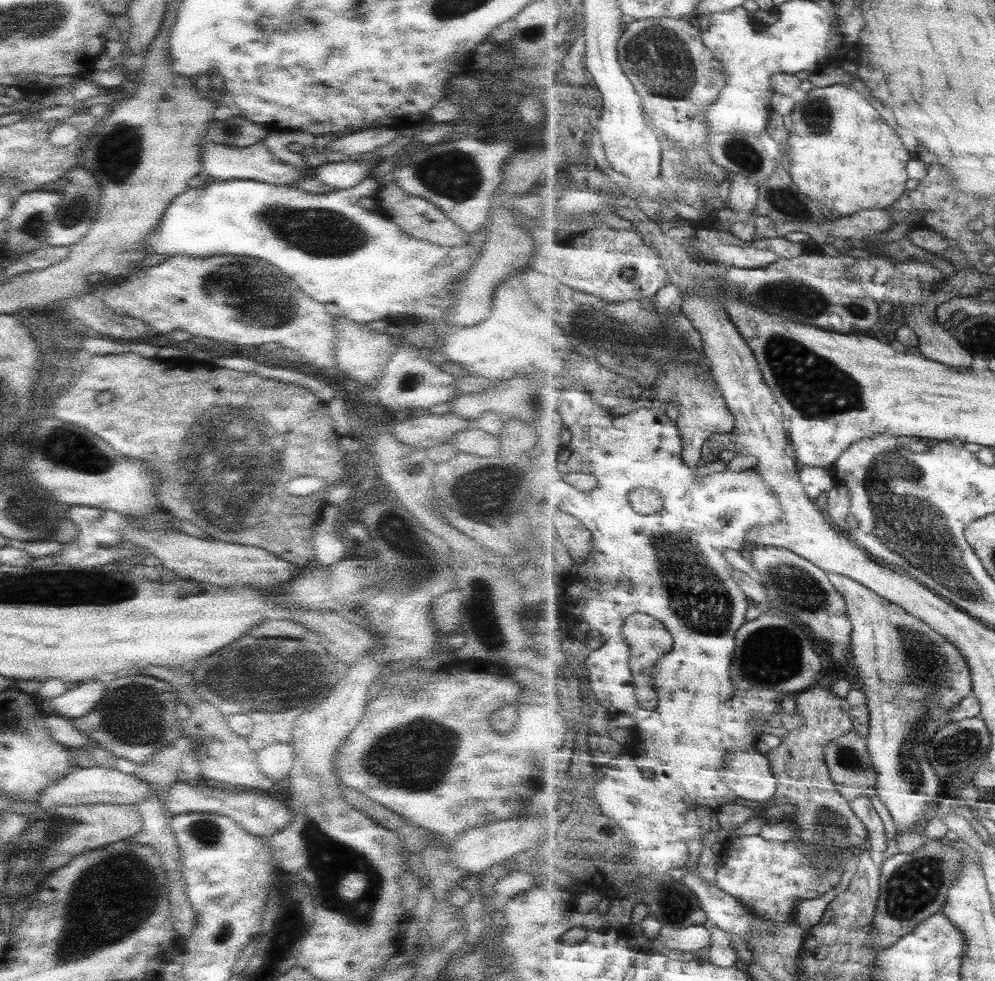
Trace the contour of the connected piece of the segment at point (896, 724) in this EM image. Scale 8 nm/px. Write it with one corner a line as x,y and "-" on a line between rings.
829,574
829,579
834,583
835,588
844,596
847,614
850,616
852,625
854,626
854,632
852,632
852,660
851,662
856,666
856,669
860,672
860,679
862,680
863,690
862,694
865,698
866,706
869,710
869,735
866,737
866,743
868,744
868,752
871,755
872,767
877,772
877,780
875,783
874,794
878,795
879,800
889,811
892,820
896,826
896,829
899,829
899,834
903,832
913,832
924,830
924,827
927,825
931,818
931,804
935,802
935,798
940,795
941,781
942,779
938,777
938,774
935,772
934,766
930,763
930,760
927,758
926,752
928,749
928,744
931,737
934,737
934,734
941,728
941,720
943,724
947,722
945,714
951,711
965,698
966,696
972,695
972,674
970,666
966,661
966,658
963,656
963,653
955,646
955,643
947,640
945,636
939,634
939,631
936,631
934,627
929,626
926,622
923,622
923,619
917,618
915,615
912,615
909,611
905,611
901,606
893,602
889,602
887,598
883,598
880,594
877,594
874,590
871,590
868,586
862,585
860,582
854,581
848,576
843,576
842,574

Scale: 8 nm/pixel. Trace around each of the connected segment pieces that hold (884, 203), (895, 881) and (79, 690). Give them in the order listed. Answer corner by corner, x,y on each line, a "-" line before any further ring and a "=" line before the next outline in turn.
851,83
814,87
799,97
792,115
793,128
787,137
789,174
799,192
816,204
832,210
839,217
857,214
862,210
888,209
908,192
905,188
909,150
903,146
897,132
881,118
877,108
859,94
=
928,838
928,843
918,851
897,853
883,860
878,912
875,913
874,929
871,931
873,949
881,951
890,948
911,934
923,921
941,913
965,859
966,856
951,844
=
103,678
92,680
87,684
78,684
75,688
67,689
63,694
53,698
47,709
55,715
76,719
85,716
93,710
105,692

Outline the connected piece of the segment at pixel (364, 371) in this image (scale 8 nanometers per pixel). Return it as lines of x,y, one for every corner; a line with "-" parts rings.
343,315
339,318
333,317
333,330
335,330
335,355
333,355
333,360
337,364
337,369
349,378
358,380
363,386
376,387
387,362
397,348
393,343
392,336
385,334
385,332
369,331
365,324
356,324

